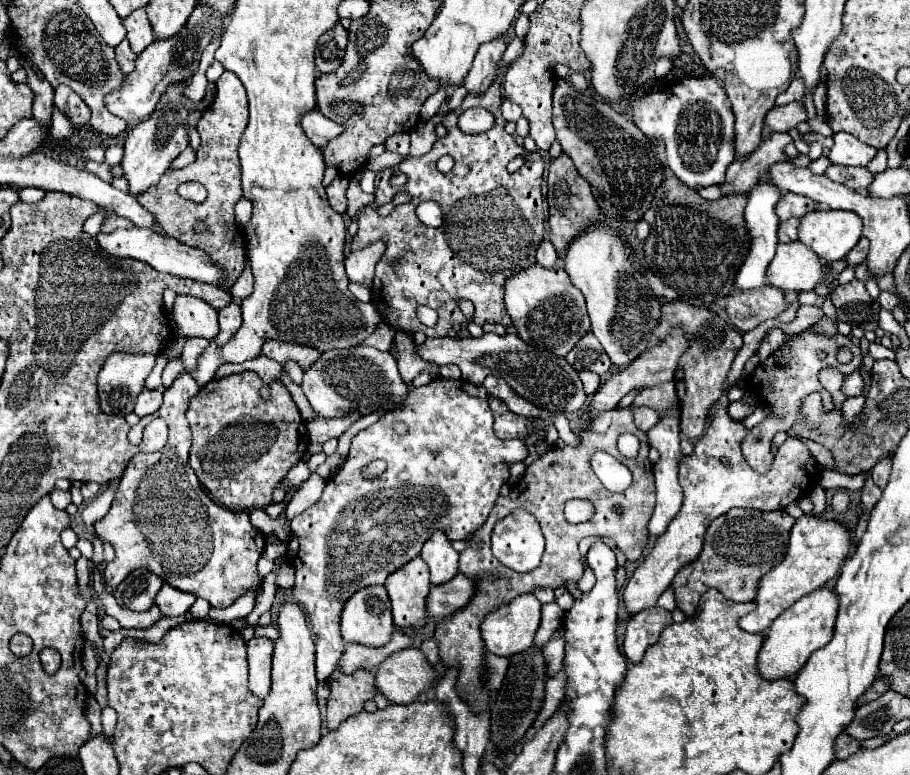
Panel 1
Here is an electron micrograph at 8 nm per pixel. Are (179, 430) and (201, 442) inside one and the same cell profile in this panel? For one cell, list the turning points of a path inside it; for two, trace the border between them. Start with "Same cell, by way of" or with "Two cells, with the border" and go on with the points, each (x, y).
Two cells, with the border (201, 387), (200, 391), (190, 400), (189, 408), (186, 412), (186, 418), (192, 431), (189, 463), (201, 482), (203, 489), (211, 496)

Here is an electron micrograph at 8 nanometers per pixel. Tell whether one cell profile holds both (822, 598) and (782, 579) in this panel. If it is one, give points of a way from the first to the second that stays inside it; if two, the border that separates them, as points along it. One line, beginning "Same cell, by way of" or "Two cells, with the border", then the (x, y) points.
Two cells, with the border (763, 635), (770, 628), (772, 622), (782, 615), (782, 612), (788, 610), (790, 606), (793, 606), (806, 594), (824, 587)

